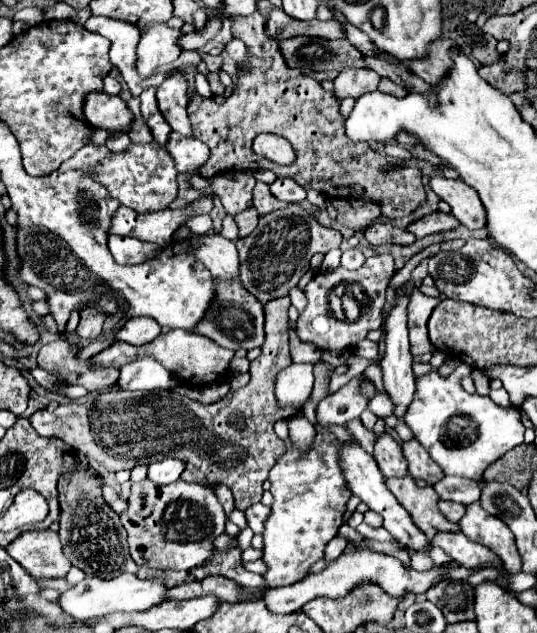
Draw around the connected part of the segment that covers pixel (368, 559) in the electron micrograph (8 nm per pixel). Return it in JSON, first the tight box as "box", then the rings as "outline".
{"box":[265,548,459,614],"outline":[[[359,548],[355,554],[351,556],[339,556],[337,560],[333,560],[323,572],[319,574],[309,574],[303,580],[291,584],[291,586],[283,586],[283,588],[271,588],[265,594],[265,604],[271,612],[277,614],[287,614],[287,612],[297,612],[303,608],[303,604],[307,604],[309,600],[317,598],[317,596],[329,596],[329,598],[343,598],[347,596],[355,586],[371,582],[377,584],[381,590],[385,590],[389,596],[393,598],[401,598],[405,594],[423,594],[429,586],[433,586],[437,580],[441,580],[443,576],[447,576],[449,570],[459,568],[459,564],[455,560],[443,564],[443,566],[433,566],[431,570],[425,572],[417,572],[413,568],[407,568],[401,564],[401,560],[397,560],[395,556],[387,556],[387,554],[377,554],[369,548]]]}

